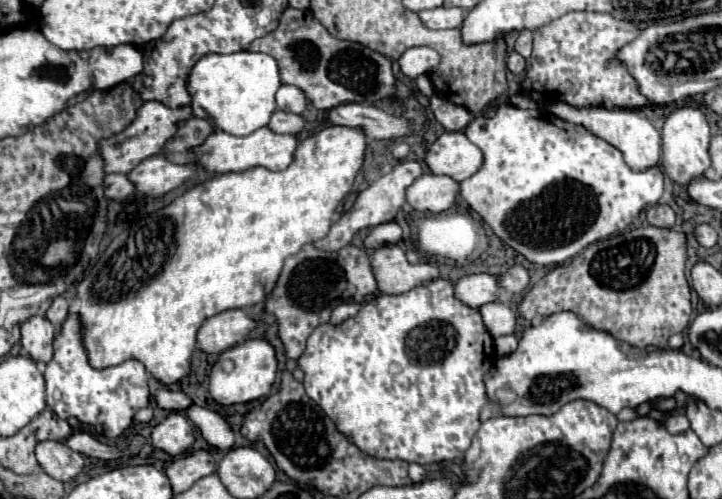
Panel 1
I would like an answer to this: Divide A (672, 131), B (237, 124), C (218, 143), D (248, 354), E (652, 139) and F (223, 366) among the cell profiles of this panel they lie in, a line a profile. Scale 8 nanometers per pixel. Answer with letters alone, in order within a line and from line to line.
A
B
C
D F
E

